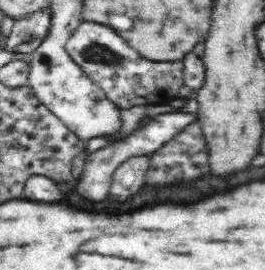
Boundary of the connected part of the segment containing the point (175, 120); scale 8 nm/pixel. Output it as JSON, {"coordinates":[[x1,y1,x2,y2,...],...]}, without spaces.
{"coordinates":[[174,112,158,114,152,118,149,117,141,127,137,127,135,131,129,133,129,135,121,135,119,131,114,132,117,134,117,139,115,139,113,143,110,142,107,147,103,147,103,149,92,152,87,156,79,183,75,185,75,191,77,191,83,199,87,199,87,201,91,201,91,203,105,201,105,199,109,197,109,187,111,187,114,175,121,168,121,165,124,165,123,163,131,158,155,153,164,143,167,143,193,120,197,120,197,113]]}

